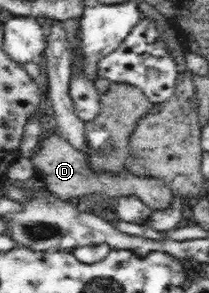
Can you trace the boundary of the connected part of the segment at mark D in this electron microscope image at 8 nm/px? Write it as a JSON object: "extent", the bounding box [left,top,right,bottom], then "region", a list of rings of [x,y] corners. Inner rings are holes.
{"extent":[30,133,174,210],"region":[[[55,133],[44,138],[40,142],[40,149],[36,155],[30,159],[34,168],[42,174],[41,180],[62,199],[68,201],[72,198],[79,198],[91,194],[99,193],[105,197],[113,199],[123,199],[126,196],[136,196],[140,198],[151,210],[161,210],[173,202],[174,194],[166,181],[153,177],[140,177],[127,171],[111,173],[109,171],[93,171],[87,163],[87,158],[83,152],[73,148],[63,137]]]}

